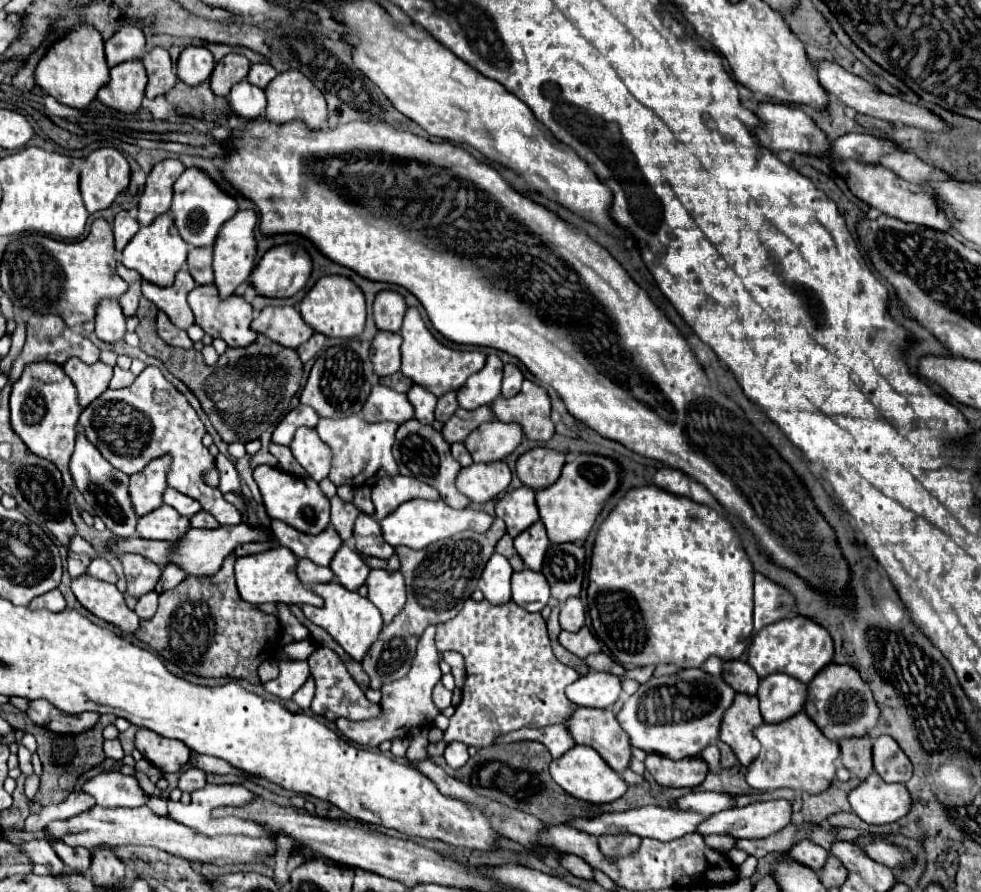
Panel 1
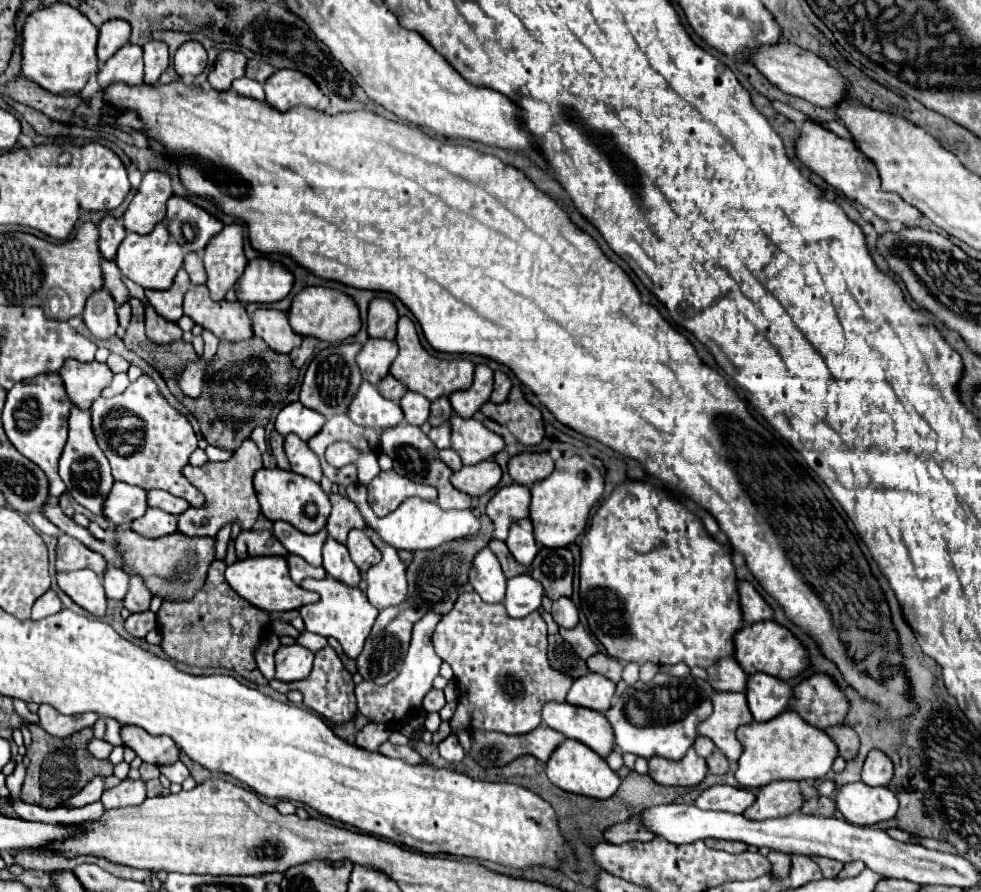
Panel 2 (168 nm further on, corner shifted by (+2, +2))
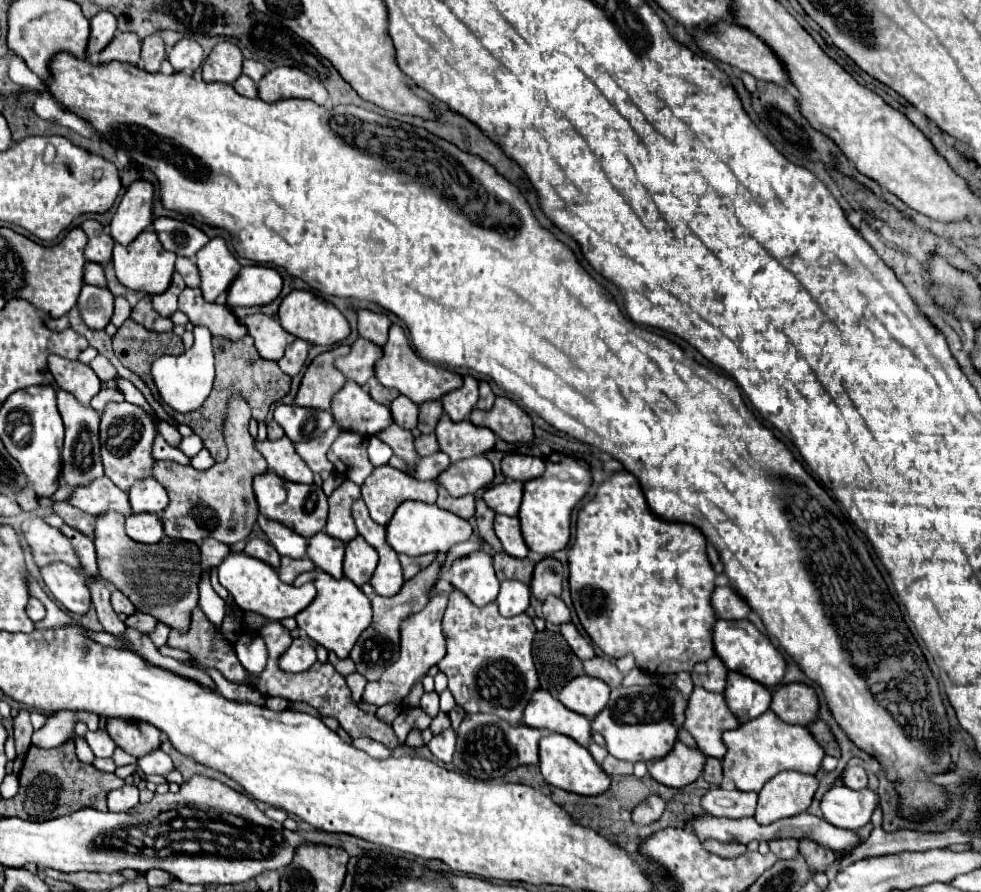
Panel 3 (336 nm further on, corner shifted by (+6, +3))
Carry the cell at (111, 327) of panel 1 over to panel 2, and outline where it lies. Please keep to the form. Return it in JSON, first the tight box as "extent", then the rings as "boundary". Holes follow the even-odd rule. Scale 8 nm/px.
{"extent":[82,287,118,339],"boundary":[[[102,287],[100,291],[94,291],[88,297],[82,319],[94,337],[108,339],[116,335],[116,329],[118,329],[116,303],[106,287]]]}

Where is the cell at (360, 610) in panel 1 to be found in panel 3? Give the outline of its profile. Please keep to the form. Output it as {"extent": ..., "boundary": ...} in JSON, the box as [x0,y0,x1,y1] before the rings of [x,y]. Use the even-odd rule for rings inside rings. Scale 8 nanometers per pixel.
{"extent":[294,568,372,658],"boundary":[[[320,568],[300,574],[294,580],[294,586],[302,586],[306,582],[312,582],[316,586],[318,594],[308,608],[304,608],[302,612],[296,614],[298,628],[302,632],[306,632],[314,642],[322,644],[328,650],[334,650],[338,654],[338,658],[348,658],[348,654],[354,648],[358,636],[362,634],[362,630],[368,628],[368,624],[372,620],[372,608],[370,608],[368,596],[348,578],[336,580]]]}

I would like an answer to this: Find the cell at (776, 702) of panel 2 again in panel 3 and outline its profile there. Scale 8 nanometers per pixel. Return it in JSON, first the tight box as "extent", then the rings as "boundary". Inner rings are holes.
{"extent":[724,672,772,722],"boundary":[[[728,672],[728,686],[724,690],[728,708],[740,722],[748,722],[758,718],[770,708],[772,690],[760,686],[760,682],[752,682],[752,678],[744,678],[744,674]]]}

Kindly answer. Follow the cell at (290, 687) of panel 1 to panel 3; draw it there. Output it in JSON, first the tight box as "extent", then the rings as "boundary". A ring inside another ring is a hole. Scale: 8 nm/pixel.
{"extent":[278,638,316,674],"boundary":[[[296,638],[290,644],[290,648],[278,658],[278,666],[284,672],[294,672],[294,674],[308,670],[314,662],[316,662],[316,650],[304,638]]]}

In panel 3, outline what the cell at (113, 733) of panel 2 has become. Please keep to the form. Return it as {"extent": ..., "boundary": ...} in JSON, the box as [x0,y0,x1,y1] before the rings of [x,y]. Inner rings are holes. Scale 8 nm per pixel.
{"extent":[86,728,116,758],"boundary":[[[100,728],[96,732],[88,732],[86,734],[86,742],[90,744],[92,752],[96,756],[102,756],[102,758],[110,758],[114,754],[114,748],[116,748],[116,744],[110,738],[110,734],[108,734],[106,728]]]}

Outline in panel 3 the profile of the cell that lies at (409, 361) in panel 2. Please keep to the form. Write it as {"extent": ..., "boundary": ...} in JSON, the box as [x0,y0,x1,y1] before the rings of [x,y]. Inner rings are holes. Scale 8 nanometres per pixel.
{"extent":[374,324,462,404],"boundary":[[[394,324],[390,328],[390,338],[384,346],[384,356],[376,362],[374,370],[376,370],[376,378],[380,380],[380,384],[384,384],[388,388],[396,388],[400,394],[408,396],[416,404],[422,404],[422,402],[428,402],[428,400],[440,400],[440,396],[444,396],[444,394],[462,386],[462,376],[460,374],[422,360],[412,350],[412,346],[406,338],[406,332],[398,324]]]}

